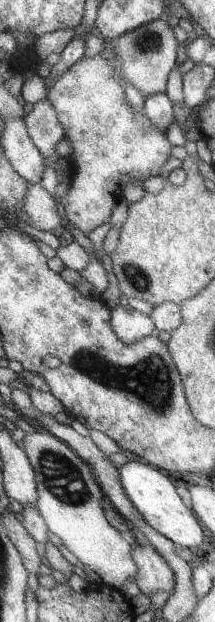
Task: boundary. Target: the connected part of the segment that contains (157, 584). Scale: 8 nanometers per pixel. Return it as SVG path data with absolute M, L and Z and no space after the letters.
M152 544L132 545L131 553L138 564L138 573L134 581L146 596L152 596L156 592L171 592L174 590L174 570L168 566L168 562L154 550Z

